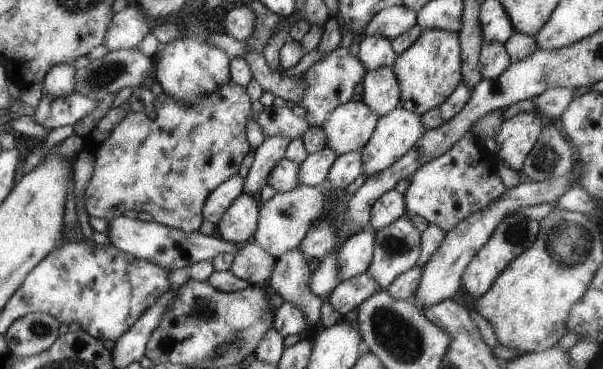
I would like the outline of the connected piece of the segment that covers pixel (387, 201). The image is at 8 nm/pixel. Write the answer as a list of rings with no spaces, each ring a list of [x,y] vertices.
[[[395,189],[387,191],[371,207],[369,226],[374,231],[382,229],[396,221],[406,211],[405,195]]]

